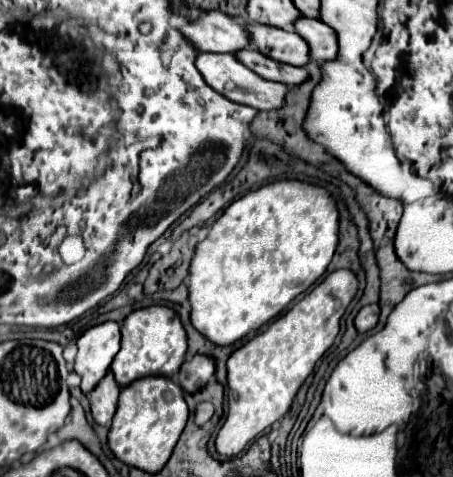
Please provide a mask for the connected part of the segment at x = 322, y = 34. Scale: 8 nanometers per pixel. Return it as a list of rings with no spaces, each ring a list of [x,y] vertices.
[[[302,17],[296,21],[296,31],[300,37],[304,37],[306,43],[310,43],[310,57],[314,61],[326,63],[336,59],[338,43],[336,43],[336,31],[332,31],[332,27],[328,27],[318,19]]]

